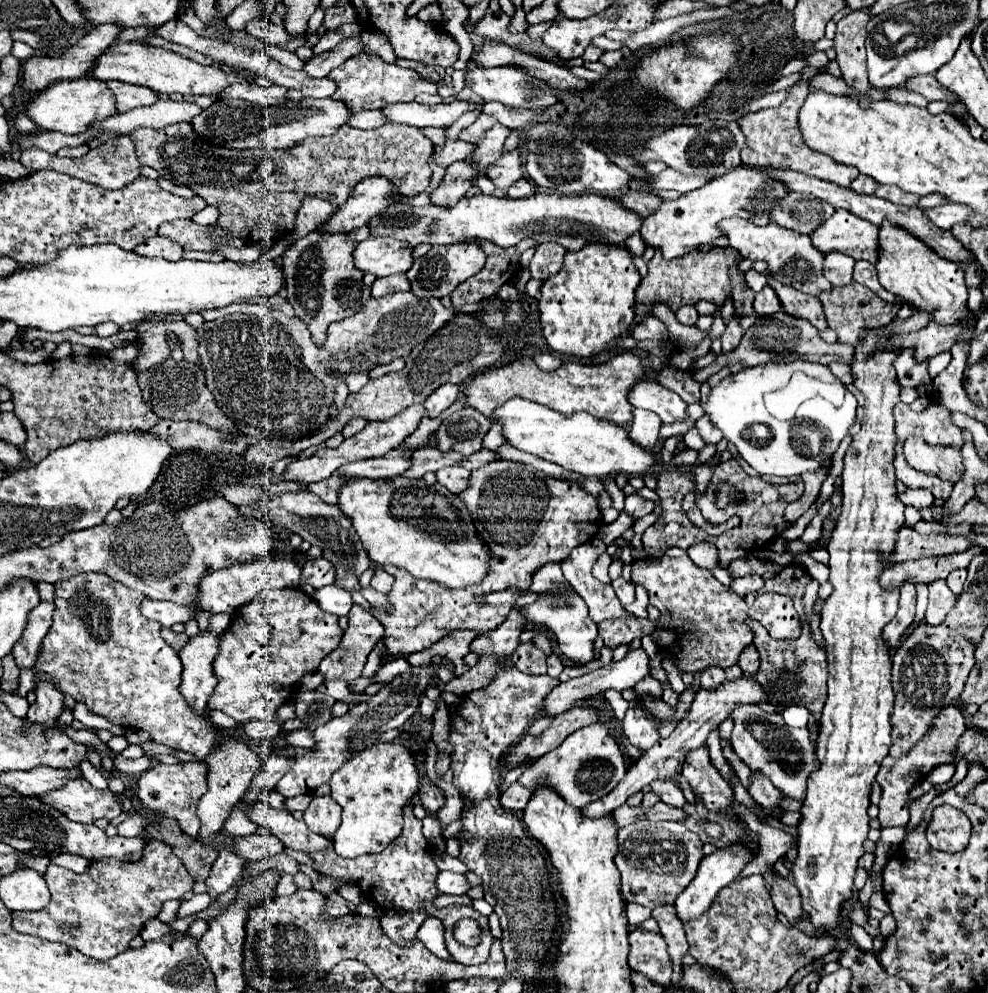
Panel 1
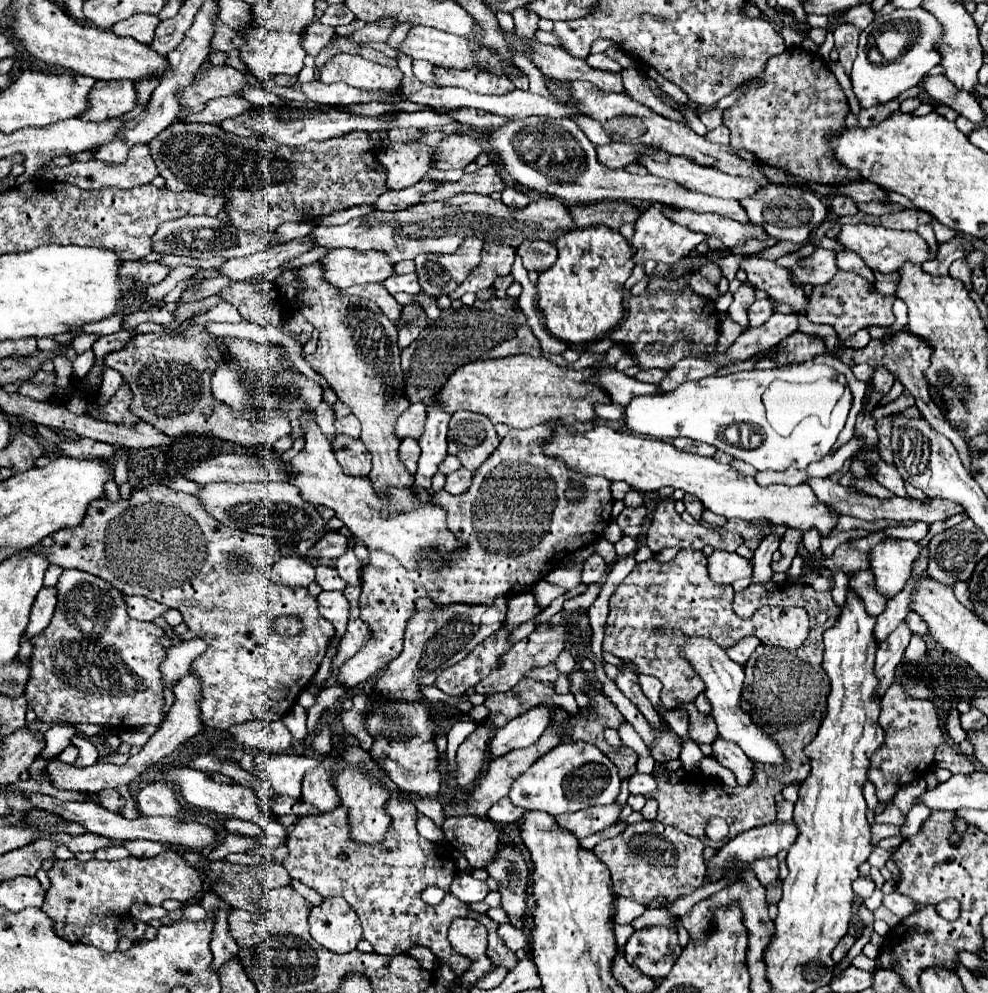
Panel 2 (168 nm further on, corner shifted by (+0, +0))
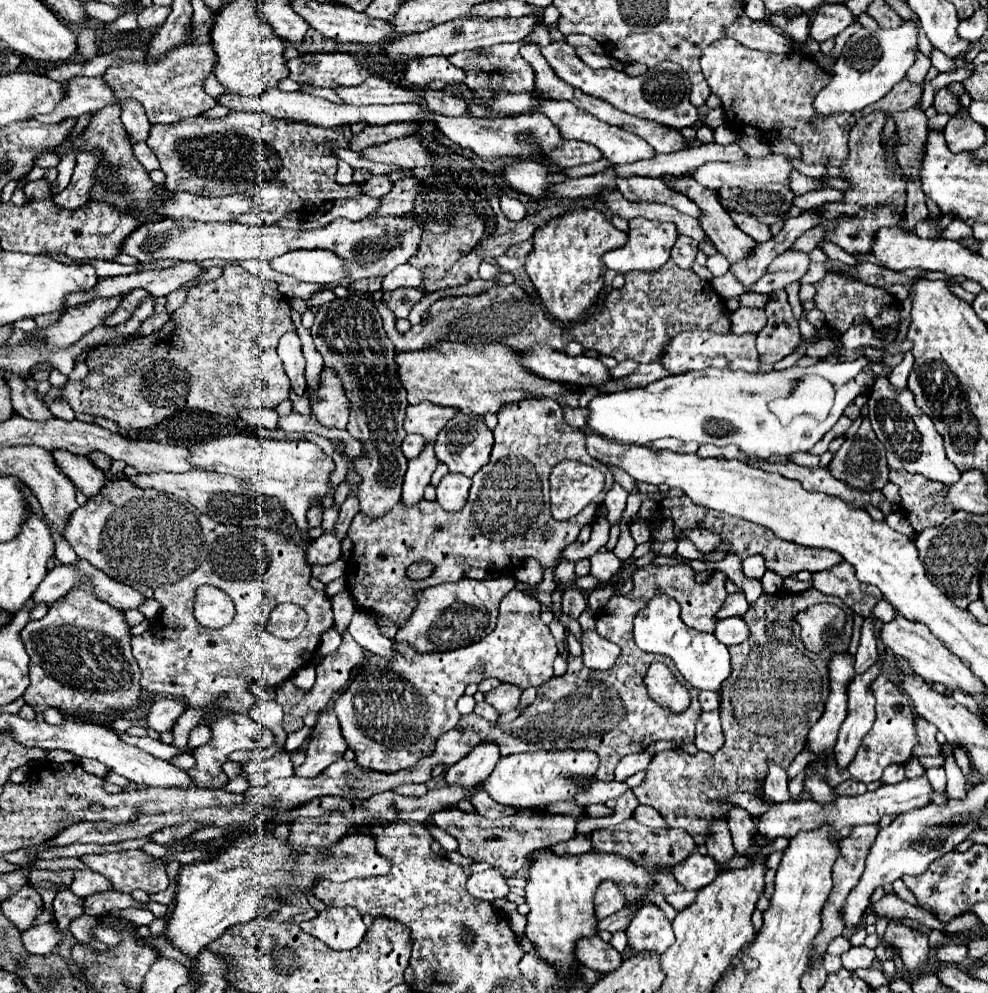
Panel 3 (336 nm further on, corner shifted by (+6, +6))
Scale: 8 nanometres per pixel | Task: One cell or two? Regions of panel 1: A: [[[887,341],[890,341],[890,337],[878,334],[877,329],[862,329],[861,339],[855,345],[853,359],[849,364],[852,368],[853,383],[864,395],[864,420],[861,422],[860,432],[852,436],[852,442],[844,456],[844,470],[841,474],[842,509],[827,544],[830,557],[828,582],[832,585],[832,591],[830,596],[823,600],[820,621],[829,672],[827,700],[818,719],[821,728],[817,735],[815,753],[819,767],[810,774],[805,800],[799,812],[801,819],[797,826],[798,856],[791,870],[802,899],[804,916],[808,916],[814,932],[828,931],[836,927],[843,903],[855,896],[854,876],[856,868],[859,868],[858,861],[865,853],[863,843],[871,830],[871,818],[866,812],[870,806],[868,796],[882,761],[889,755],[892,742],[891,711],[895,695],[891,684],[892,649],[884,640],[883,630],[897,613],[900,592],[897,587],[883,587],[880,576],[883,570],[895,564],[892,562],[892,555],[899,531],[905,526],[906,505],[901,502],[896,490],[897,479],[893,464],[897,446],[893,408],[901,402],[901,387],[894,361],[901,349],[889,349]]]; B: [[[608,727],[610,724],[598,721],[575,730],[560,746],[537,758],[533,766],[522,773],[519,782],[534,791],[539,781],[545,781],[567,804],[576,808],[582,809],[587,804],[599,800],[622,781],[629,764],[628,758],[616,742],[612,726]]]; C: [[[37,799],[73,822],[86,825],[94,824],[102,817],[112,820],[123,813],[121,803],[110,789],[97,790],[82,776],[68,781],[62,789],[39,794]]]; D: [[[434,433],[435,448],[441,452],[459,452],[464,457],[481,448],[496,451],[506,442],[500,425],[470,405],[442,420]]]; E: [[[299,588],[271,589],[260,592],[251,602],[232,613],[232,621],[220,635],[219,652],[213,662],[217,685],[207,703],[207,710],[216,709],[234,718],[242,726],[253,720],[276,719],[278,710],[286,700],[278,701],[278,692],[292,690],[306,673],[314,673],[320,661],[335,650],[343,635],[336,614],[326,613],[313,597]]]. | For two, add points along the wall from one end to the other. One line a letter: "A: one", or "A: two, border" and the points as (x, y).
A: one
B: one
C: one
D: two, border (494, 420), (482, 438), (483, 447)
E: one

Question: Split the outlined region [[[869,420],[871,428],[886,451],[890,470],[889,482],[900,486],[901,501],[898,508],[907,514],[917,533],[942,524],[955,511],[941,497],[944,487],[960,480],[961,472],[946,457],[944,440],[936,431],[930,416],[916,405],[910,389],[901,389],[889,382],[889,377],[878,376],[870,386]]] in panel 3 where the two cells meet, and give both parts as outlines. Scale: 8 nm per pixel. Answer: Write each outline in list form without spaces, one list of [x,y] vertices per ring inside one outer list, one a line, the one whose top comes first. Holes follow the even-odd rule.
[[[885,376],[875,378],[869,389],[869,420],[872,431],[884,445],[888,467],[924,476],[925,479],[945,487],[956,484],[960,480],[961,472],[946,457],[941,434],[936,431],[930,416],[916,405],[915,396],[910,389],[897,388],[889,382],[889,377]]]
[[[891,469],[889,482],[900,486],[901,501],[898,508],[907,514],[917,533],[942,524],[955,511],[941,497],[945,485],[933,483],[924,476]]]

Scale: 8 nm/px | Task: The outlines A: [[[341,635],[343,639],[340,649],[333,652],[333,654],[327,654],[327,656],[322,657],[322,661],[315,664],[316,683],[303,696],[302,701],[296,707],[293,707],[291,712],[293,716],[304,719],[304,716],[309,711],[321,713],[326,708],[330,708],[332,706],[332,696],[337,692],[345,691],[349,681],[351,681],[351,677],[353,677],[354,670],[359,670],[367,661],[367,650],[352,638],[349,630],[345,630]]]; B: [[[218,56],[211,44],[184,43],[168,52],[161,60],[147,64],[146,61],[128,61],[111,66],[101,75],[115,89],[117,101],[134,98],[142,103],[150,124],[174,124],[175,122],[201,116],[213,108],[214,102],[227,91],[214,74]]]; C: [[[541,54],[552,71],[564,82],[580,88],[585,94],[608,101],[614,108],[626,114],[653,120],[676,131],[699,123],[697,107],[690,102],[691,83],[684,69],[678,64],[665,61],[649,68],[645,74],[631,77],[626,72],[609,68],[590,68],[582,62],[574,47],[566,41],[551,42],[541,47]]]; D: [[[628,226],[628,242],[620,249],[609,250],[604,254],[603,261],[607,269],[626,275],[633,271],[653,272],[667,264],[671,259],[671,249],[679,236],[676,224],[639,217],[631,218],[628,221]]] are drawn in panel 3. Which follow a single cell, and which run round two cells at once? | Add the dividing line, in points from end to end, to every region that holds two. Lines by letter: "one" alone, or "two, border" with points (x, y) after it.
A: one
B: two, border (213, 73), (203, 82), (203, 89), (214, 100)
C: one
D: one

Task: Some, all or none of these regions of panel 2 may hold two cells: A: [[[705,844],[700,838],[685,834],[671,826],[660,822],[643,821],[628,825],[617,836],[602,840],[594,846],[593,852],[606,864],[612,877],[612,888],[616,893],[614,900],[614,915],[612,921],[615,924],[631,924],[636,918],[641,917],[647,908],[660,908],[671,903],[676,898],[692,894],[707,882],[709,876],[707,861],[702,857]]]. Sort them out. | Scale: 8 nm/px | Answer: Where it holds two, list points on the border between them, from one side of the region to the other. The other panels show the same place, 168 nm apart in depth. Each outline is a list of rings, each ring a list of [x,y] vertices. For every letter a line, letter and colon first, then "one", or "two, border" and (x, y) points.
A: two, border (617, 895), (629, 897), (646, 909)

